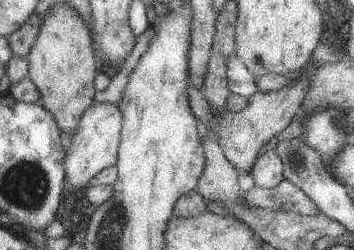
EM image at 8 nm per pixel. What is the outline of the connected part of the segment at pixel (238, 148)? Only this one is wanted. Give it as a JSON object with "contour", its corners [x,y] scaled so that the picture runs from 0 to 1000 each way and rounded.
{"contour":[[[876,252],[870,276],[853,276],[847,292],[831,300],[831,320],[822,340],[788,356],[788,364],[737,368],[726,364],[701,388],[703,420],[686,444],[607,444],[590,408],[579,396],[571,356],[556,356],[551,340],[534,332],[528,340],[528,388],[534,388],[534,420],[551,468],[579,492],[613,548],[619,548],[619,580],[624,580],[636,628],[672,676],[695,692],[715,684],[715,660],[726,652],[726,636],[743,620],[749,596],[777,568],[777,548],[794,532],[833,460],[859,452],[850,428],[856,388],[881,340],[881,300],[893,264],[884,272]]]}

